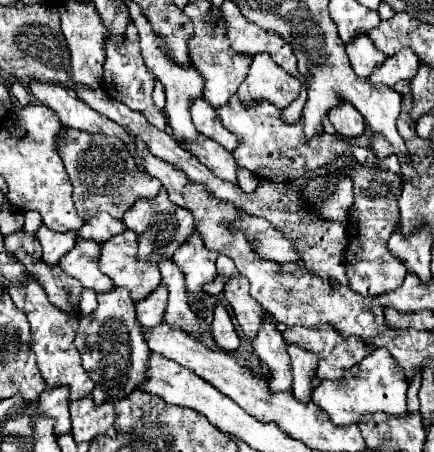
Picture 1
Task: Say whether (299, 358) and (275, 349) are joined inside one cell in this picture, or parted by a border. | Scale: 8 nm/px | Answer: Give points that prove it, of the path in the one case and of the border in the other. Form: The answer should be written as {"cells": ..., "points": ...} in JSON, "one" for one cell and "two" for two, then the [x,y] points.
{"cells":"two","points":[[287,344],[287,351],[290,357],[290,370],[293,378],[291,389]]}

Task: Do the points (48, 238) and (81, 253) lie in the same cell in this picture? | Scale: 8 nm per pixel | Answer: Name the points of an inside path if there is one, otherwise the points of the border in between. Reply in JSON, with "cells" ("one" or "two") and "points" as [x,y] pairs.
{"cells":"two","points":[[57,267],[58,262],[62,259],[62,256],[65,256],[68,252],[70,252],[70,250],[74,248],[74,246],[79,242],[79,239]]}

